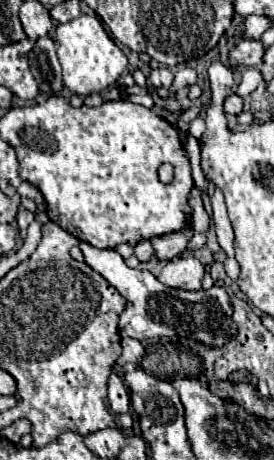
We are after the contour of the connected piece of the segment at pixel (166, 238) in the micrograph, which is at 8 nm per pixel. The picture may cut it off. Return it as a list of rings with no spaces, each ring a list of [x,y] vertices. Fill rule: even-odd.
[[[184,227],[180,231],[174,231],[174,233],[166,233],[166,235],[160,235],[160,237],[152,237],[150,243],[158,255],[158,259],[162,261],[168,261],[172,257],[176,257],[190,241],[192,237],[192,227]]]

